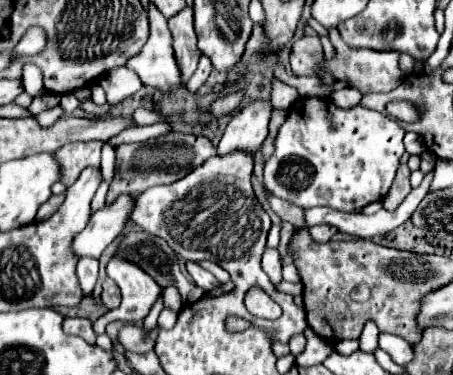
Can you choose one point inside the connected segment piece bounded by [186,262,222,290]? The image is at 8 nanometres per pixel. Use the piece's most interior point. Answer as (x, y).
(205, 280)

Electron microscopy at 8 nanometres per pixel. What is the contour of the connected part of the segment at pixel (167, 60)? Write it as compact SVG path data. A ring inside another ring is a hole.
M148 6L150 14L150 38L142 46L140 54L132 56L128 64L134 70L144 86L152 86L154 90L166 94L172 88L186 88L180 78L180 68L172 50L172 34L168 30L166 18L156 10L156 6Z

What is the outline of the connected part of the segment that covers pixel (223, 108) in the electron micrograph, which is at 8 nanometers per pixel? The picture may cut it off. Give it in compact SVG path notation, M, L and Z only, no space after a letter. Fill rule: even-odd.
M236 90L236 92L232 92L230 96L226 96L226 98L220 98L220 100L216 100L214 104L212 104L212 112L216 114L216 116L220 116L220 114L228 114L228 112L232 112L234 108L238 108L240 106L240 102L242 102L242 90Z

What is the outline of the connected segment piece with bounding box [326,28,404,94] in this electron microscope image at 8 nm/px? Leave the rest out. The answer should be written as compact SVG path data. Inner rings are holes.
M332 28L330 30L330 42L334 44L336 48L336 58L334 60L326 60L326 68L332 72L332 76L336 80L348 80L352 88L358 88L362 94L368 94L368 92L390 92L394 90L396 86L402 84L404 80L404 74L402 70L398 68L398 58L400 58L400 52L378 52L378 50L368 50L368 58L362 58L366 48L352 48L348 46L342 38L340 38L340 32L338 28Z

